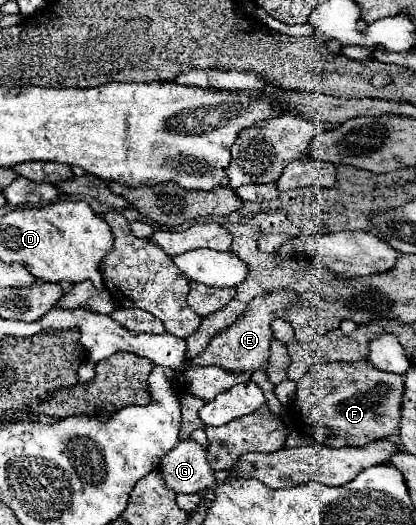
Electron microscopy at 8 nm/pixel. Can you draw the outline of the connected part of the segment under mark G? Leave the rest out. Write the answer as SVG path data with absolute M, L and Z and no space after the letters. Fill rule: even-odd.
M180 442L160 462L160 476L174 494L198 494L216 486L214 470L208 466L206 450L194 442Z

